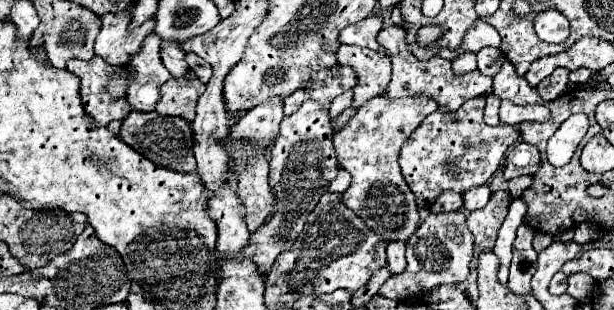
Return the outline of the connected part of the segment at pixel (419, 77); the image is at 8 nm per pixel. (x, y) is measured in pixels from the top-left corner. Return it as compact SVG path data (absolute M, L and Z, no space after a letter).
M394 24L386 26L378 36L380 36L380 44L388 50L390 60L392 60L392 80L386 90L388 98L424 94L424 96L434 98L438 106L444 108L446 112L456 112L466 100L492 92L492 78L480 74L478 70L468 72L468 74L454 74L451 62L438 55L430 60L418 60L416 56L412 56L406 42L406 28L402 26L394 26Z

